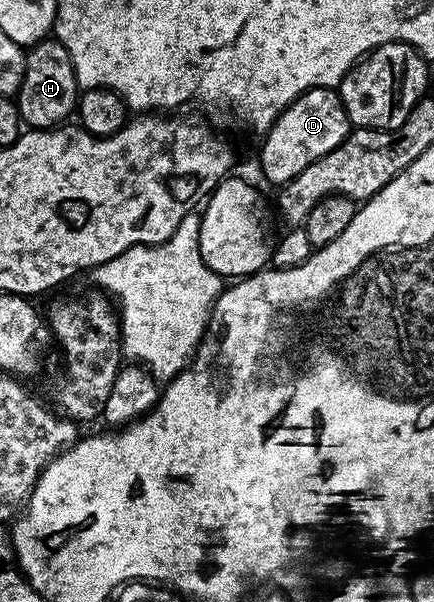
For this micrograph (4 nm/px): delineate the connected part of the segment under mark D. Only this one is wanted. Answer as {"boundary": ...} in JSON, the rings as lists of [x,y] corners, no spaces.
{"boundary":[[[311,88],[298,96],[262,137],[259,168],[264,178],[274,186],[287,184],[294,176],[301,174],[305,166],[317,162],[317,158],[336,148],[348,131],[349,121],[338,91],[333,88]]]}

